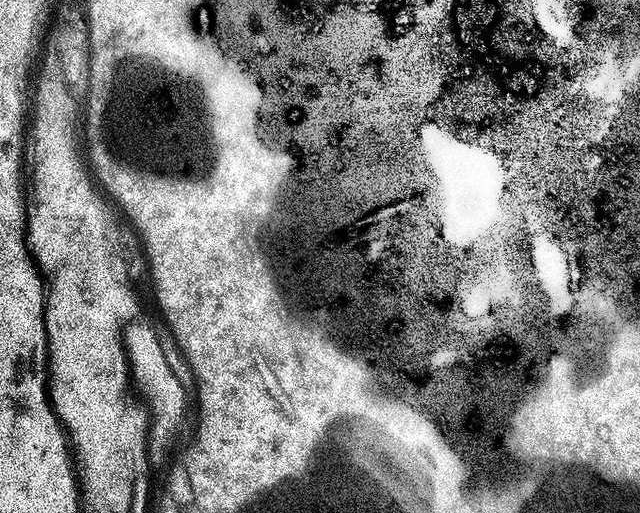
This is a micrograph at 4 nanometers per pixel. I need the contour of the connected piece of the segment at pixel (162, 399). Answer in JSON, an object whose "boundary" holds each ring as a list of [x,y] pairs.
{"boundary":[[[133,321],[123,330],[124,352],[129,361],[129,374],[135,388],[149,405],[148,461],[156,467],[177,445],[185,440],[182,410],[189,408],[186,389],[172,369],[157,333],[146,323]]]}

